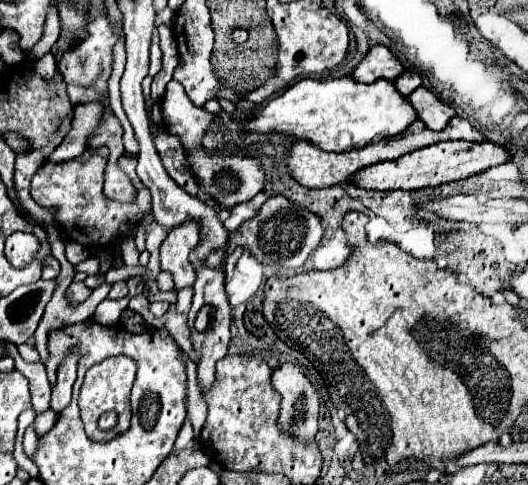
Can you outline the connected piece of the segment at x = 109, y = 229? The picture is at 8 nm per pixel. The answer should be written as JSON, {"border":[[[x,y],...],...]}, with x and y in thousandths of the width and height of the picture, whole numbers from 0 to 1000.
{"border":[[[193,301],[186,309],[163,309],[148,326],[121,334],[121,338],[95,338],[87,334],[64,363],[57,379],[57,404],[64,416],[80,429],[102,429],[106,458],[114,470],[125,474],[129,491],[136,499],[148,499],[155,507],[201,507],[212,503],[223,491],[223,478],[235,462],[261,462],[273,441],[288,433],[284,425],[284,392],[269,384],[265,367],[258,363],[258,346],[235,346],[239,359],[246,359],[250,379],[261,392],[258,416],[250,425],[235,425],[220,412],[208,412],[193,396],[197,379],[197,346],[205,334],[205,305]]]}

